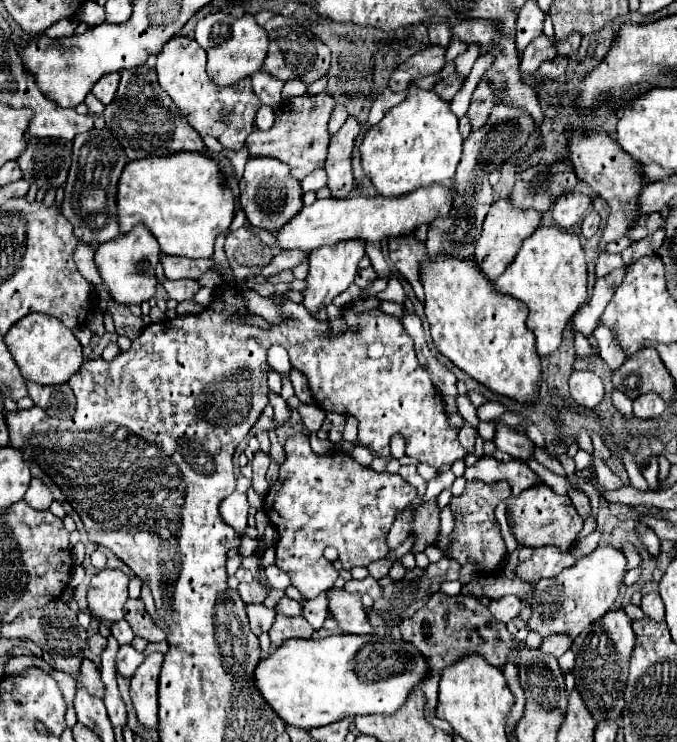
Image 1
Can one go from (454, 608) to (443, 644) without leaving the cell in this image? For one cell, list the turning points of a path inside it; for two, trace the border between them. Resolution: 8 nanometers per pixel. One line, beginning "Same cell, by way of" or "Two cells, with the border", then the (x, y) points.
Same cell, by way of (444, 643)

